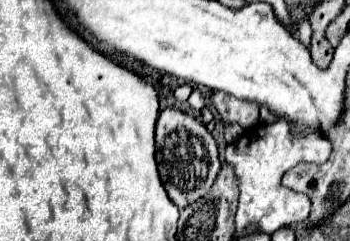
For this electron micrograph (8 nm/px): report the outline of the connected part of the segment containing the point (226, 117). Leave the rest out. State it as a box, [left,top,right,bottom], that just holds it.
[212,93,260,129]

